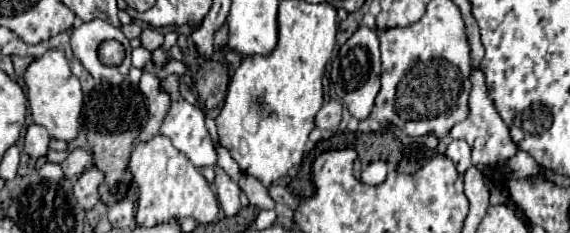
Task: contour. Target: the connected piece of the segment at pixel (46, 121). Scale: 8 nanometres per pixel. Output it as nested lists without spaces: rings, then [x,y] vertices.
[[[51,49],[43,57],[35,59],[25,71],[27,83],[27,99],[31,105],[31,117],[37,125],[45,127],[53,139],[73,141],[79,133],[79,117],[83,109],[83,93],[79,79],[71,73],[69,61],[65,59],[63,51]]]

